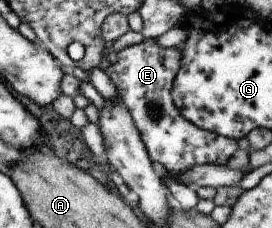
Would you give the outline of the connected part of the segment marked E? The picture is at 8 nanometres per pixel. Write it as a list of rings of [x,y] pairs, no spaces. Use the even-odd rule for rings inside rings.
[[[146,38],[138,45],[119,51],[118,55],[118,61],[105,72],[129,107],[149,158],[162,163],[172,177],[198,164],[226,165],[238,149],[238,140],[195,126],[180,115],[173,102],[171,89],[181,60],[177,43],[170,48],[160,48],[156,39]]]

